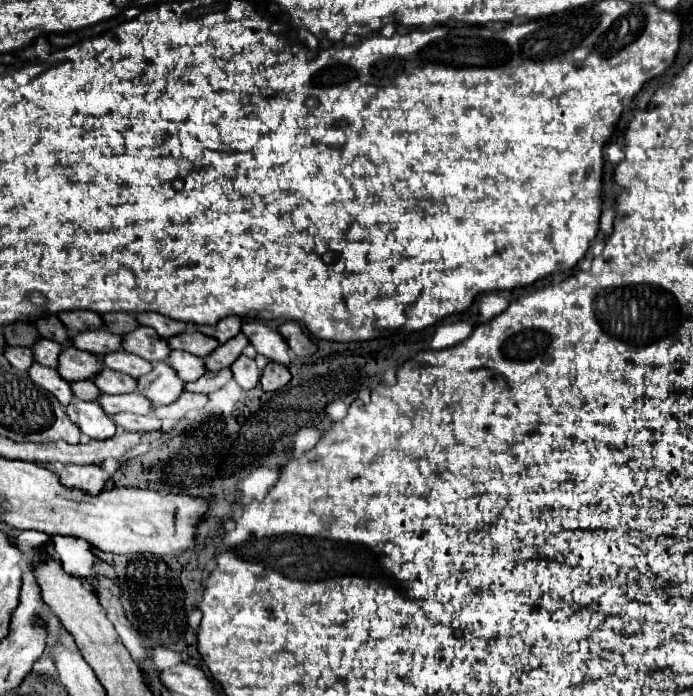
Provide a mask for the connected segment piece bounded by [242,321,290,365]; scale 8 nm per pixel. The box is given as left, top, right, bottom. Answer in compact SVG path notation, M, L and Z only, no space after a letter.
M246 321L242 325L242 333L248 337L250 345L254 345L254 349L268 357L274 363L280 365L288 365L290 363L290 355L286 349L286 343L282 341L282 337L278 337L278 331L260 323L260 321Z

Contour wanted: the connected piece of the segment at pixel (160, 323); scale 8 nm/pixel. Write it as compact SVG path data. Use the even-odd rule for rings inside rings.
M138 313L136 321L144 327L152 327L160 337L172 337L174 333L182 333L186 331L186 323L184 321L174 321L170 317L164 317L160 313Z

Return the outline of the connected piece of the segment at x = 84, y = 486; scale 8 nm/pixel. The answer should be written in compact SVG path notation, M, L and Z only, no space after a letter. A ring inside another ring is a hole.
M68 465L60 473L60 483L68 489L78 489L88 495L98 495L108 481L108 475L98 465Z

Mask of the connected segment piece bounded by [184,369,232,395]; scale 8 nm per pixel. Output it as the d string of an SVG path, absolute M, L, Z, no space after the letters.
M220 369L220 371L216 371L216 373L206 371L198 381L186 383L184 389L186 389L186 391L192 391L192 393L204 393L204 395L208 395L208 393L214 393L214 391L218 391L220 387L224 387L230 379L232 379L230 369Z

